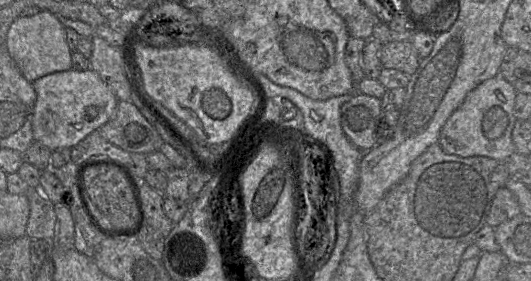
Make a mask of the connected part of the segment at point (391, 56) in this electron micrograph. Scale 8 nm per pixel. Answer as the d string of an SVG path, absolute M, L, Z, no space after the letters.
M410 40L390 41L380 49L380 61L383 68L397 69L409 76L417 70L420 57Z

